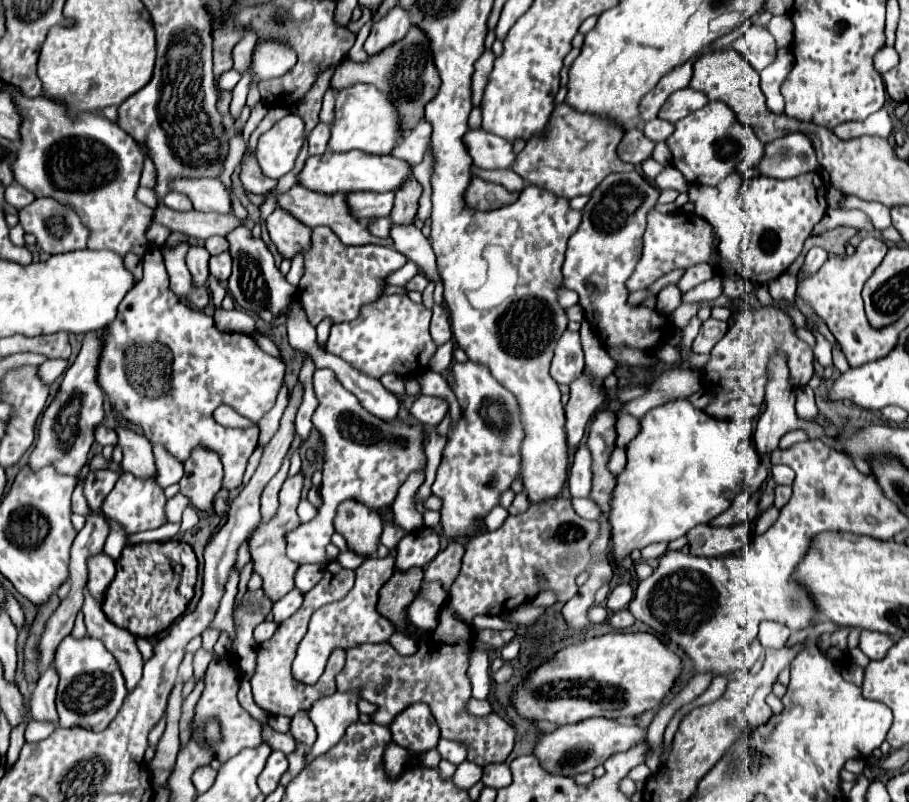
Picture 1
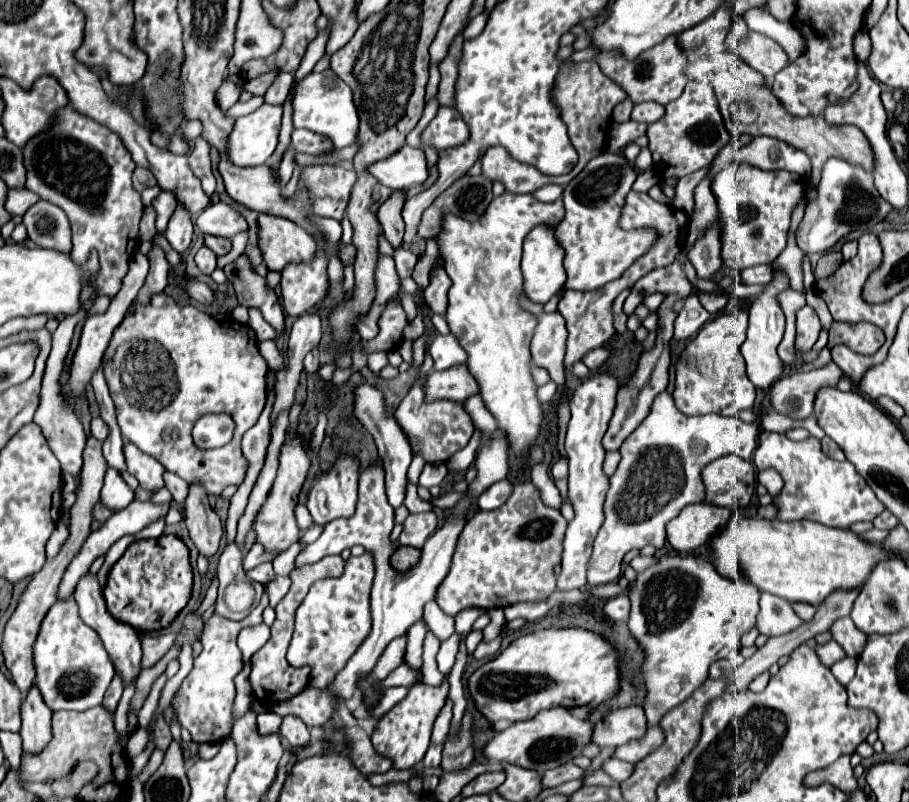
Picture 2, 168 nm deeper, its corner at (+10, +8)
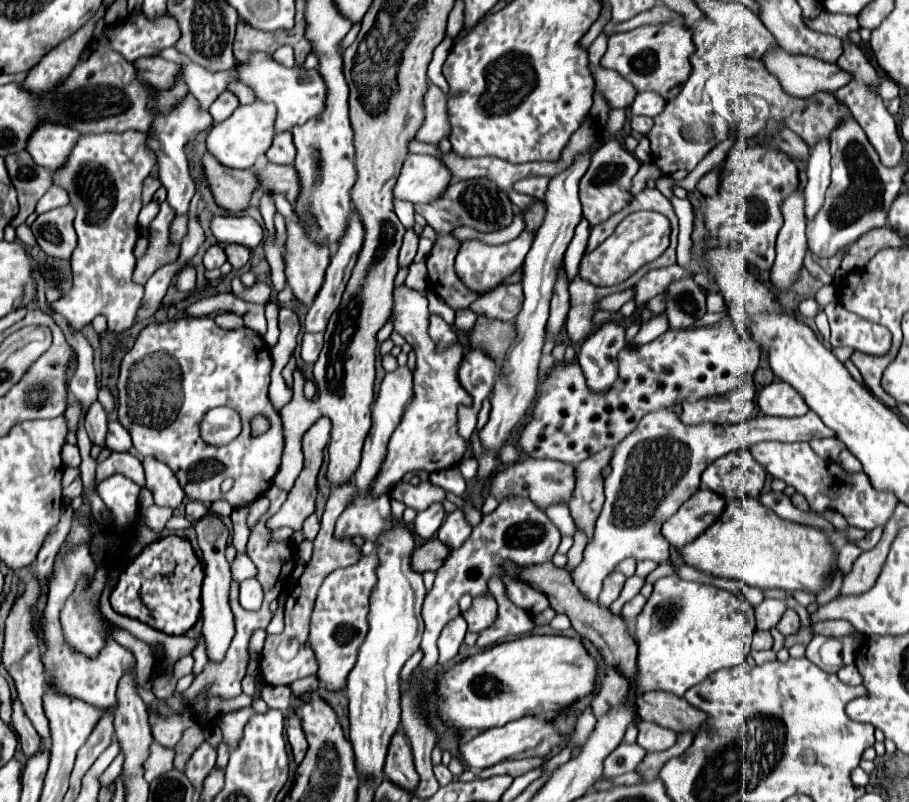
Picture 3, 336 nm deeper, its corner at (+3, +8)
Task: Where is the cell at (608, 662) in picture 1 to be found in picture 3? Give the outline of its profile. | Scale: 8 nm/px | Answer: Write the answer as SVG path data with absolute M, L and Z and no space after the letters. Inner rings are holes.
M523 636L511 642L497 644L485 652L479 652L457 666L451 666L443 676L439 676L439 712L441 718L455 728L479 728L489 730L503 726L511 720L523 716L541 716L559 708L567 708L583 696L593 694L593 684L597 680L597 662L581 644L581 640L569 636Z

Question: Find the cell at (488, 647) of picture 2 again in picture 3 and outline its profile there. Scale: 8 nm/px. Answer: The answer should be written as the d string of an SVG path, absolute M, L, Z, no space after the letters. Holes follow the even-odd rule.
M491 580L491 594L495 596L497 604L499 604L499 616L495 620L495 624L491 624L491 628L483 630L483 634L479 634L477 646L479 648L489 648L493 644L497 644L501 638L505 636L521 636L531 632L529 628L533 628L533 618L527 610L511 604L503 592L503 584L499 584L499 580Z

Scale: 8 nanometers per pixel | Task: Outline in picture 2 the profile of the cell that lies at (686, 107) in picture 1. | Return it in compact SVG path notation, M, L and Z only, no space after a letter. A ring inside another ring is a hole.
M668 36L668 40L662 40L660 44L656 44L656 48L648 48L648 52L642 52L634 62L626 60L618 50L600 52L596 62L608 78L612 78L628 92L628 98L632 102L654 100L658 104L668 104L670 100L676 100L684 92L684 86L688 82L688 78L684 76L686 52L678 46L676 36Z

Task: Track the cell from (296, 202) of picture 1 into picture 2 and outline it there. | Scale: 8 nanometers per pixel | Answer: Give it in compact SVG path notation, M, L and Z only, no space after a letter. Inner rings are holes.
M220 160L218 164L218 172L224 180L224 188L228 192L228 196L254 210L254 212L264 212L264 214L274 214L274 216L282 216L282 218L288 218L296 224L304 224L306 222L306 216L310 214L310 208L308 208L308 196L304 190L296 192L296 198L292 198L292 202L286 202L280 198L280 186L278 186L278 180L272 176L270 172L270 166L268 164L262 164L262 166L252 166L252 168L240 168L240 166L234 166L232 162L228 160Z

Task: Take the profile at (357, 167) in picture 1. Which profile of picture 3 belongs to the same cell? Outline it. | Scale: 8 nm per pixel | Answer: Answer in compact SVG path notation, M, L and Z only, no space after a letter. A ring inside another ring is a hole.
M409 154L393 186L393 196L413 204L431 202L443 194L449 182L451 172L441 160L429 154Z

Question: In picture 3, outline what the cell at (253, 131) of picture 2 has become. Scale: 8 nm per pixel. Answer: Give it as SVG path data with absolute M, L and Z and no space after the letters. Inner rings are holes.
M257 102L239 106L227 120L215 124L207 136L207 148L215 158L231 168L253 168L257 158L267 154L275 138L275 106Z

